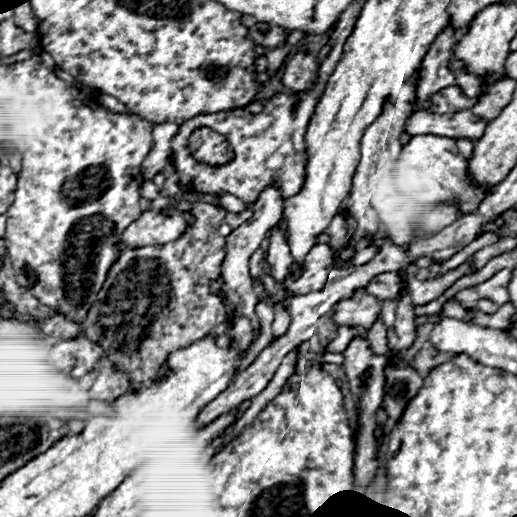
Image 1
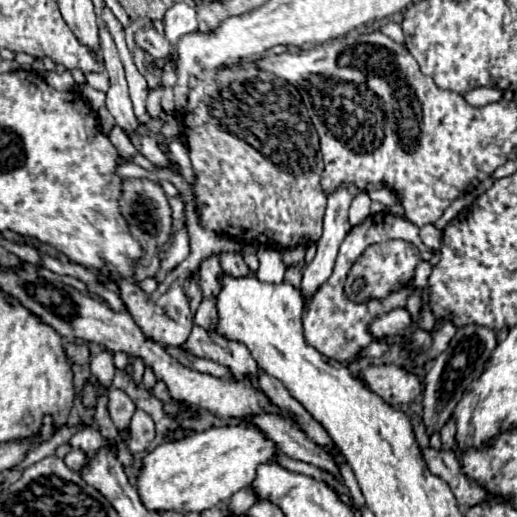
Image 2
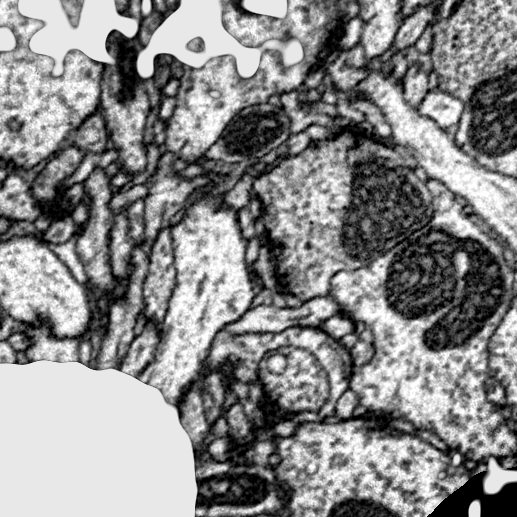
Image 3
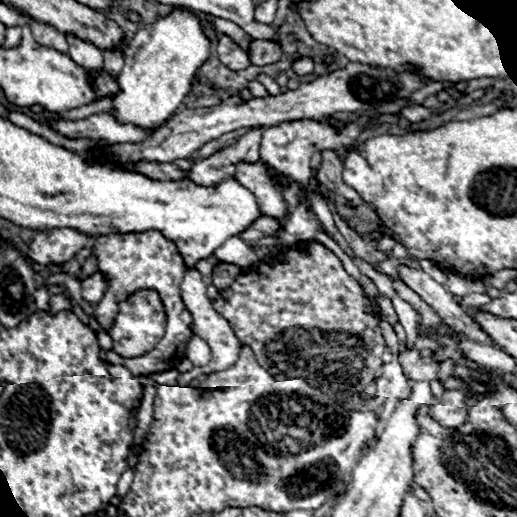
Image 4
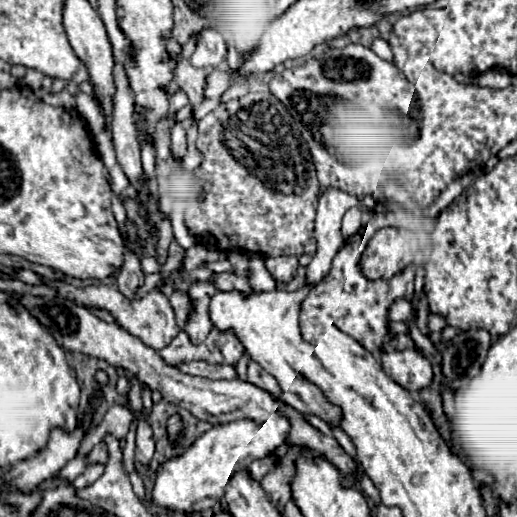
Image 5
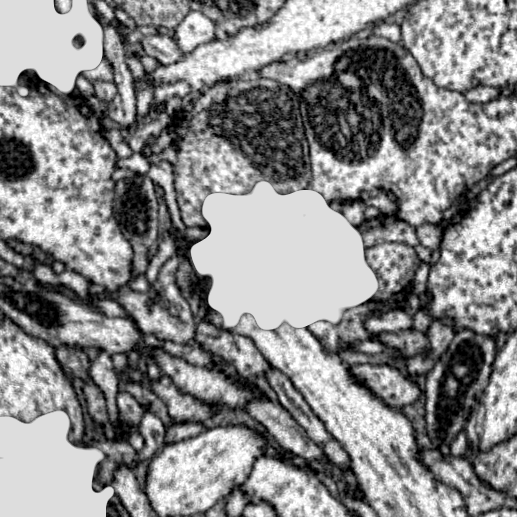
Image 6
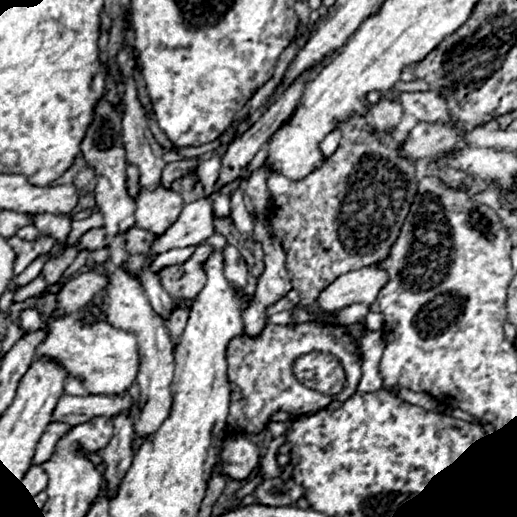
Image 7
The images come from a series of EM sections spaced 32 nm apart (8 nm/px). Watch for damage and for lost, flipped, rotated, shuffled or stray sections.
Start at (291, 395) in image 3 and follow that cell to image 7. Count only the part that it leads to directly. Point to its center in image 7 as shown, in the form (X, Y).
(322, 373)

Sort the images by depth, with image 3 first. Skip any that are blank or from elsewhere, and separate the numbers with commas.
3, 6, 2, 4, 5, 7, 1

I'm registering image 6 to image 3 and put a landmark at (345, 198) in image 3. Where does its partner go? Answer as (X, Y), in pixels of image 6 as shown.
(232, 152)

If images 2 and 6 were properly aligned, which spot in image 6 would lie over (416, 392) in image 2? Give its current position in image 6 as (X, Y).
(420, 396)

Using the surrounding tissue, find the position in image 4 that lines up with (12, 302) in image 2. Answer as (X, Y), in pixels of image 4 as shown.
(408, 64)

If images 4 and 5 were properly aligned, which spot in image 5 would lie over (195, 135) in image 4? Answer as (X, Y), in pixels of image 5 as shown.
(215, 392)

